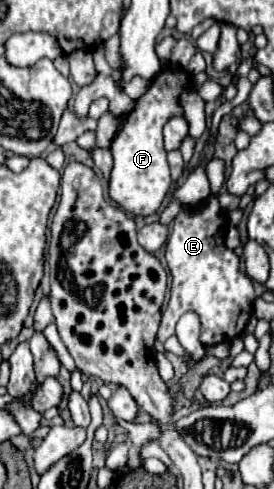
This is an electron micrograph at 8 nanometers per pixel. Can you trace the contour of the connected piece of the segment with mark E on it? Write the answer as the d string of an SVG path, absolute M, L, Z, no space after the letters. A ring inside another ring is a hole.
M211 160L207 164L207 176L211 182L211 196L199 204L195 214L181 212L173 222L173 232L169 234L165 246L165 260L171 272L171 298L163 310L159 326L159 342L165 342L175 334L175 324L185 312L195 312L201 318L201 342L205 346L215 346L221 342L231 342L239 338L253 314L253 284L251 278L239 272L239 258L225 246L225 212L217 204L217 192L225 182L223 162Z

